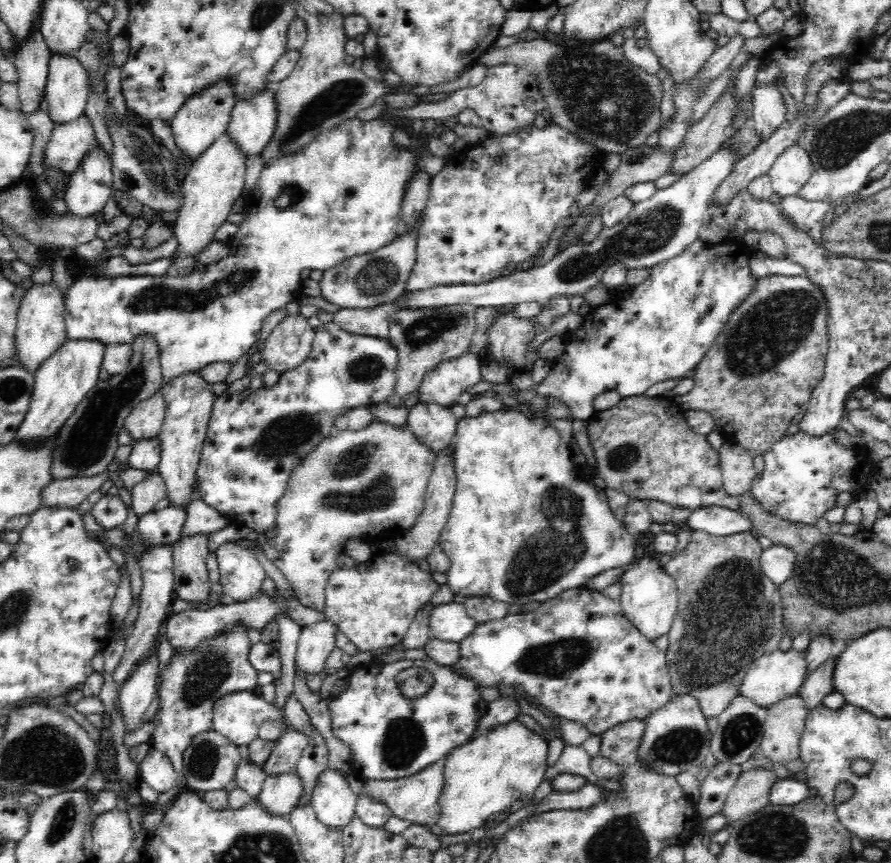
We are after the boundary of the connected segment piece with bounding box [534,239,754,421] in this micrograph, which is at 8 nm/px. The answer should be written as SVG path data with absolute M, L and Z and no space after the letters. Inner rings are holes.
M696 239L674 258L650 269L650 276L633 287L626 300L606 304L592 310L588 316L584 315L584 322L563 337L566 342L563 360L551 362L548 376L542 384L534 385L534 391L542 398L560 398L569 406L575 420L584 421L594 416L593 400L598 394L614 390L621 398L644 395L654 384L680 378L696 369L726 324L730 312L753 290L754 280L748 274L748 246L744 242L726 242L706 248Z

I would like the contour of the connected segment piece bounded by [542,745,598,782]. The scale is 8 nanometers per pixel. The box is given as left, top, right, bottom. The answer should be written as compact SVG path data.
M567 745L556 763L546 769L542 779L551 782L557 774L566 772L584 776L587 782L598 782L598 777L594 776L590 769L590 760L591 756L581 746Z

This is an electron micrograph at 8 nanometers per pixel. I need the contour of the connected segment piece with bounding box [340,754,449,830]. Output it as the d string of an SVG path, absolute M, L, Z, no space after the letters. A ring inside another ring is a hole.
M446 754L444 758L436 760L426 768L422 768L420 772L406 778L394 780L366 780L362 779L353 770L351 772L340 772L340 775L348 781L350 789L356 798L361 796L372 797L376 801L380 801L392 811L392 816L401 818L411 825L424 826L428 830L432 830L435 825L438 826L438 800L441 797L442 788L445 786L445 776L443 776L443 766L445 765Z

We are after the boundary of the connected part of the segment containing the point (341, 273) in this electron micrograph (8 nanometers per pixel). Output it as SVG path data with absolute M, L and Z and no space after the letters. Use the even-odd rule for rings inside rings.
M401 233L390 244L374 252L352 256L338 266L324 271L318 282L319 296L340 309L374 308L396 300L404 292L408 274L414 267L417 238L417 234Z

